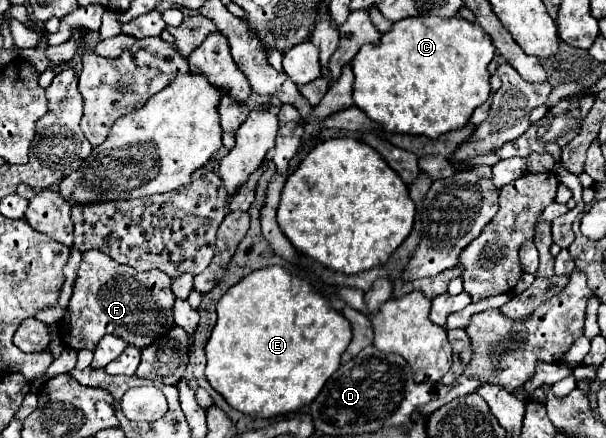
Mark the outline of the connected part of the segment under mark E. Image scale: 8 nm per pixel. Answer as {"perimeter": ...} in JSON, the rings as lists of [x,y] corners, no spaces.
{"perimeter":[[[268,266],[244,276],[216,304],[218,322],[206,344],[206,378],[226,402],[250,416],[272,418],[304,408],[320,394],[324,382],[338,370],[340,356],[350,342],[350,322],[306,280],[282,266]]]}

